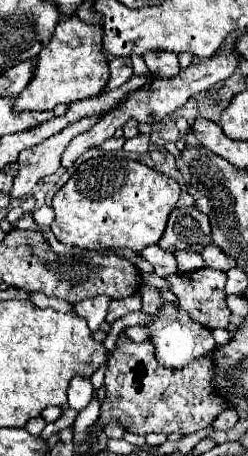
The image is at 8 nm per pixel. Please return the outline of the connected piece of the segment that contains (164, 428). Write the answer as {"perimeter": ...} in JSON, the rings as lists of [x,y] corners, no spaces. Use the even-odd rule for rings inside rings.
{"perimeter":[[[124,333],[118,335],[116,341],[118,347],[124,347],[124,353],[114,353],[108,361],[106,367],[106,399],[104,407],[100,411],[100,425],[108,425],[112,419],[116,419],[126,431],[136,433],[136,435],[148,435],[148,433],[180,433],[180,435],[190,435],[200,429],[206,429],[212,425],[212,421],[228,407],[226,399],[216,391],[212,379],[216,375],[216,365],[210,355],[198,357],[196,361],[188,363],[182,369],[168,369],[162,367],[156,357],[154,357],[154,345],[150,341],[144,343],[134,343],[130,341]]]}

